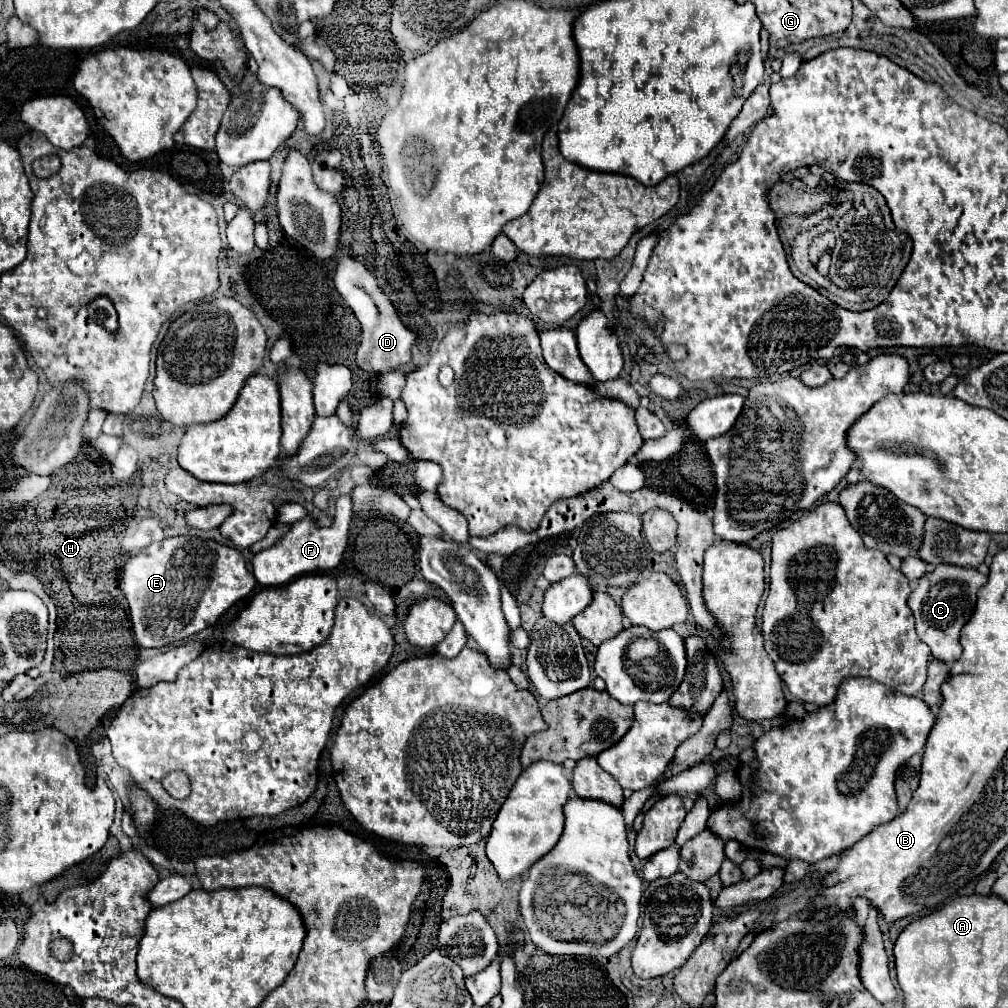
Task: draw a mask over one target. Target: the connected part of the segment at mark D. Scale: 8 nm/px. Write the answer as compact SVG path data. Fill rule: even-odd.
M343 250L337 262L337 272L333 282L337 292L343 298L343 304L349 306L355 318L361 322L361 344L357 348L357 366L365 372L385 374L401 364L407 364L411 360L411 346L415 344L417 336L403 326L395 306L379 288L377 278L371 274L371 270L363 262L355 260L347 250ZM387 366L393 366L393 368L387 368Z

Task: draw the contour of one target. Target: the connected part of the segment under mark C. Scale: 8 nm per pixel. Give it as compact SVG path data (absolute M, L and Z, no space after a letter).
M941 564L931 568L913 588L913 592L907 598L907 604L911 606L911 612L915 616L915 630L931 650L931 656L953 664L961 656L961 644L959 644L959 632L971 618L975 610L975 592L987 582L987 576L977 572L975 568L961 568L961 566L949 566Z

